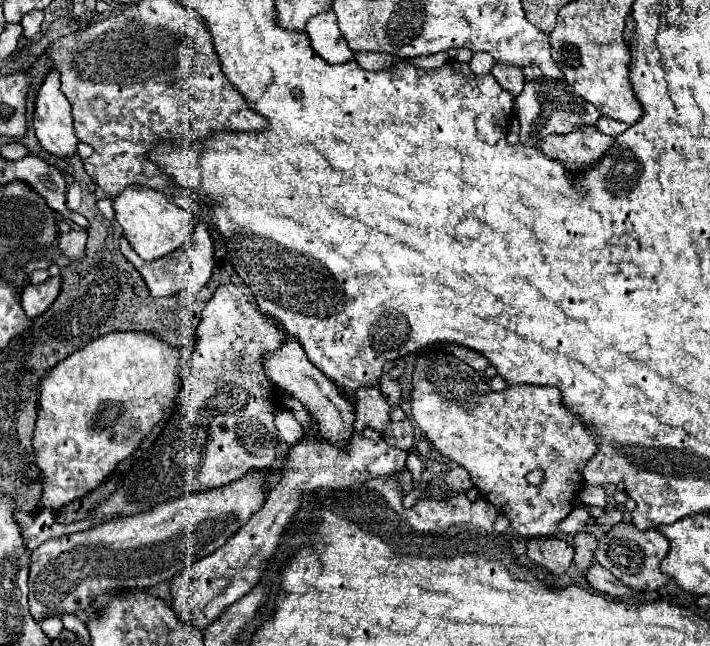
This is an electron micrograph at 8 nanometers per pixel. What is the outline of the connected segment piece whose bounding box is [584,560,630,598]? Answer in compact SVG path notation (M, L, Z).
M594 560L592 566L586 570L584 576L586 576L588 584L590 584L594 590L598 590L598 592L602 592L602 594L606 594L606 596L610 596L610 598L622 598L622 596L628 596L628 594L630 594L630 590L628 590L622 582L614 580L614 576L612 576L606 568L602 568L596 560Z

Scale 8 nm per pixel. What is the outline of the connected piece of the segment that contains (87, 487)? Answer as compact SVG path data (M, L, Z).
M110 332L100 336L46 372L38 386L38 418L32 436L34 462L42 476L38 508L54 510L84 498L98 488L124 458L132 456L144 436L148 436L166 414L174 412L180 372L180 350L168 346L154 334L142 332Z

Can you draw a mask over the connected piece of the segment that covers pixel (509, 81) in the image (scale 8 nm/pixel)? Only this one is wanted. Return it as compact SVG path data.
M494 64L490 74L512 96L518 96L524 88L524 76L522 76L520 68L502 68L502 64Z

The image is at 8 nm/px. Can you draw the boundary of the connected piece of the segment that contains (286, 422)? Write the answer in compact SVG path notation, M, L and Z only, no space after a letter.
M282 408L274 416L274 424L278 428L278 438L290 446L294 446L302 438L302 426L296 422L294 414L288 408Z

